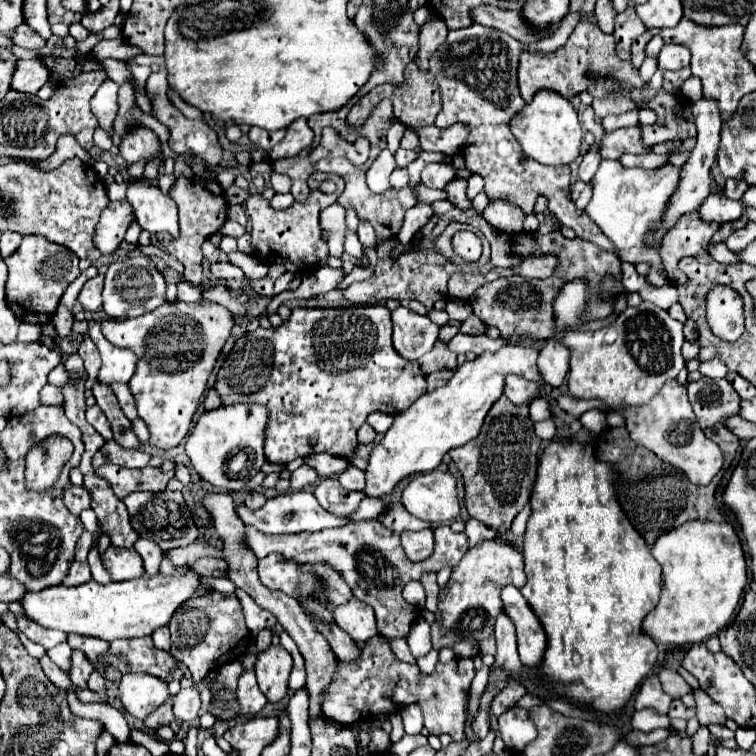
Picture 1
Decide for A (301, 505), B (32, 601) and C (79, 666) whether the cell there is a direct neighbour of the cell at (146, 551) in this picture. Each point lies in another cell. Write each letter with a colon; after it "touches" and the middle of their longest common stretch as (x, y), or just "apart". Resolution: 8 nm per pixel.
A: apart
B: touches (150, 577)
C: apart

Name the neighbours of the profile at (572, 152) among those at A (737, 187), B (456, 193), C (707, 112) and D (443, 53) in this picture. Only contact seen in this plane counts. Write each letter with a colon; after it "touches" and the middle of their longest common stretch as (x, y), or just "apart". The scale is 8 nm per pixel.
A: apart
B: apart
C: apart
D: touches (521, 145)

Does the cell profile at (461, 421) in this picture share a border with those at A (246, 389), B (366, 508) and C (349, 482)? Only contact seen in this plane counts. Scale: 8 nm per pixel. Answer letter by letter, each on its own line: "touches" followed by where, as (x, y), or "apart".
A: touches (409, 406)
B: touches (374, 496)
C: touches (364, 481)

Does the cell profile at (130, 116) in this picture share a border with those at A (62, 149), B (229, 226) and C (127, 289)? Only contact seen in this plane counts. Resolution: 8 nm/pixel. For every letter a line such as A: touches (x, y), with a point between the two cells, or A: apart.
A: apart
B: apart
C: apart

